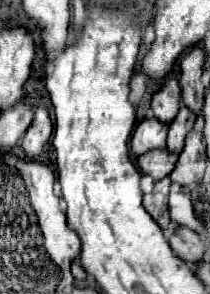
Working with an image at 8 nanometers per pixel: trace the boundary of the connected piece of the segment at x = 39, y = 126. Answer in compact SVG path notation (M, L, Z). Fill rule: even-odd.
M40 103L34 113L34 121L22 139L22 149L26 159L36 159L42 153L44 145L48 143L50 135L52 135L52 121L48 117L48 109Z

